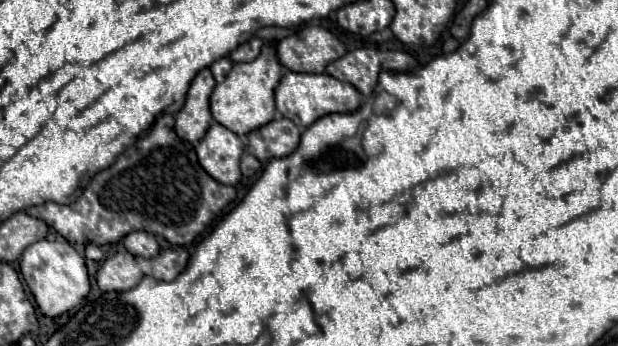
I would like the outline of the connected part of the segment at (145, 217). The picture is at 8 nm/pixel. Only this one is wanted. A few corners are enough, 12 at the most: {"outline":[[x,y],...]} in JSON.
{"outline":[[162,115],[94,175],[88,213],[26,213],[70,243],[190,245],[230,203]]}

